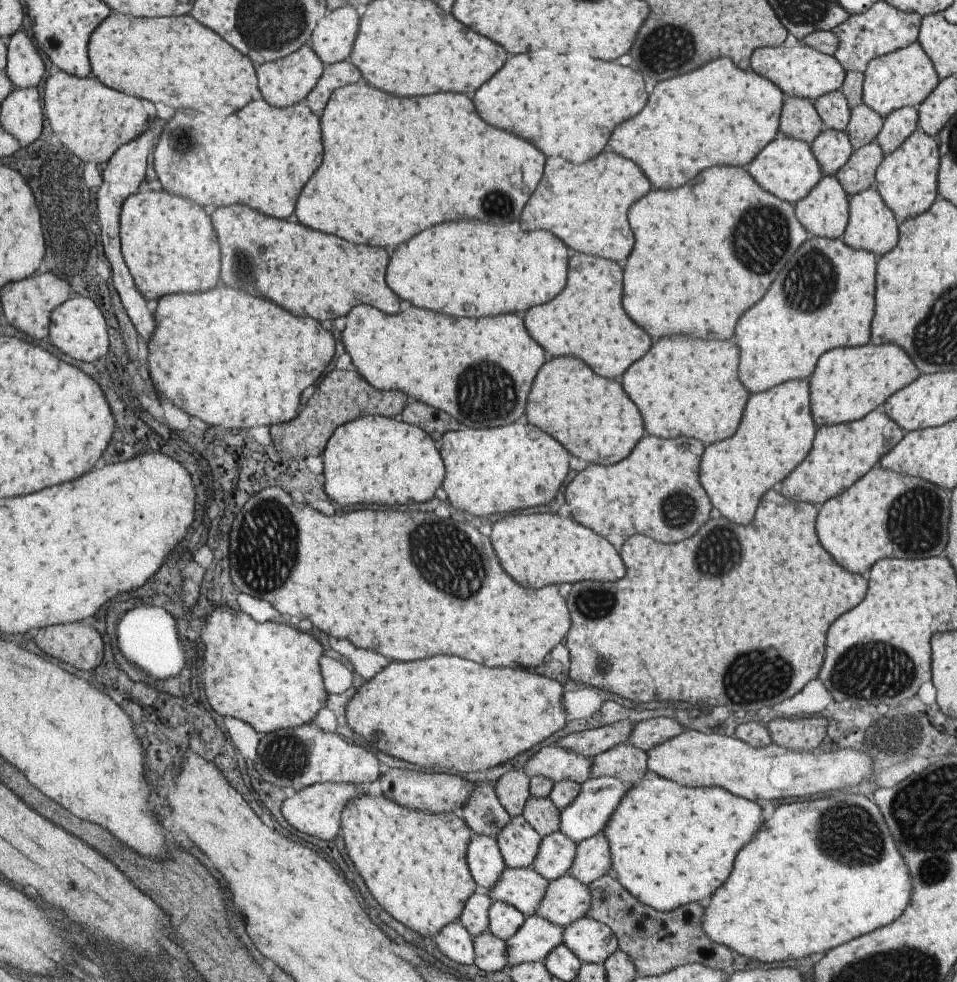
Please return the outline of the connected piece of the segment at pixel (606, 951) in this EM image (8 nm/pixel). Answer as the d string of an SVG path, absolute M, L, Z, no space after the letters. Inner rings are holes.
M590 916L568 924L562 942L580 962L601 965L620 948L620 941L613 929Z

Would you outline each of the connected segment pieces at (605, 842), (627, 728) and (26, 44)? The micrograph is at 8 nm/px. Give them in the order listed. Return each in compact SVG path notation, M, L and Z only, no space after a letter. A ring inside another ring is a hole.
M600 831L577 844L577 856L568 874L577 877L582 884L589 885L611 873L612 868L613 855L609 839L604 831Z
M624 719L600 728L569 734L560 738L554 746L572 750L572 752L593 759L595 756L614 748L617 744L626 743L634 726L635 723Z
M21 28L16 34L7 38L6 43L8 44L8 66L4 71L13 81L13 90L38 86L38 82L44 78L46 66L30 36Z

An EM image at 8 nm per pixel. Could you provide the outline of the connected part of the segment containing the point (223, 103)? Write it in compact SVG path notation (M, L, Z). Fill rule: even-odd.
M113 13L97 27L88 40L88 56L92 65L92 75L102 84L144 100L162 103L178 109L190 109L208 114L208 117L226 118L240 111L250 100L261 97L256 68L249 56L238 52L225 38L213 29L206 28L192 15L177 17L138 18L122 13Z

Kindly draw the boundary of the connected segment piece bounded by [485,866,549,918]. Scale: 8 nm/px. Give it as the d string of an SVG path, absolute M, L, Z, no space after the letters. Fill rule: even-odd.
M530 866L520 869L506 868L496 886L485 893L493 901L514 905L514 908L525 913L528 918L537 912L548 888L549 880Z

